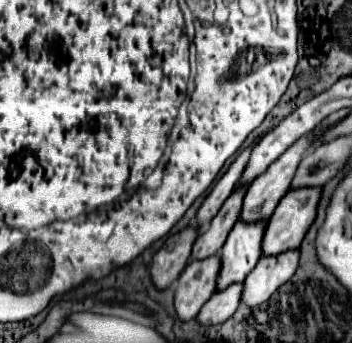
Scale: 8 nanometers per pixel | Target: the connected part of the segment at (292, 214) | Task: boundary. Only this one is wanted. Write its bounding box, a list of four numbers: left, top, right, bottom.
[262,187,320,257]

